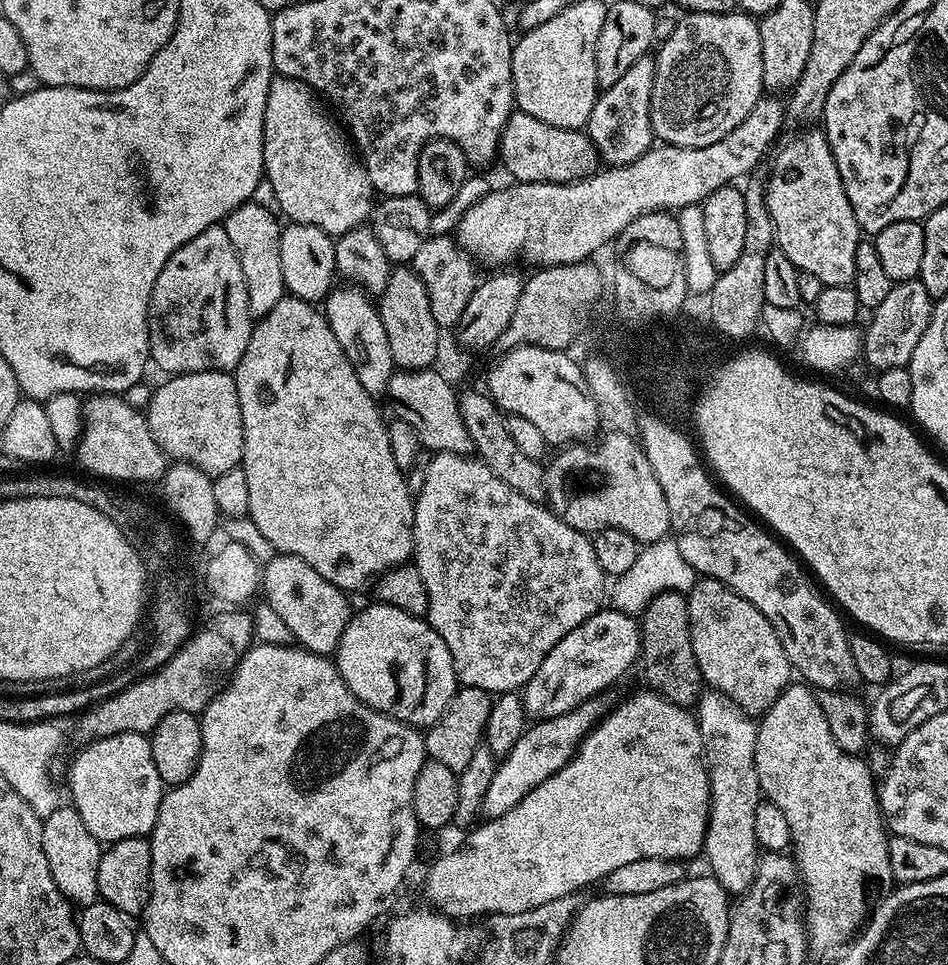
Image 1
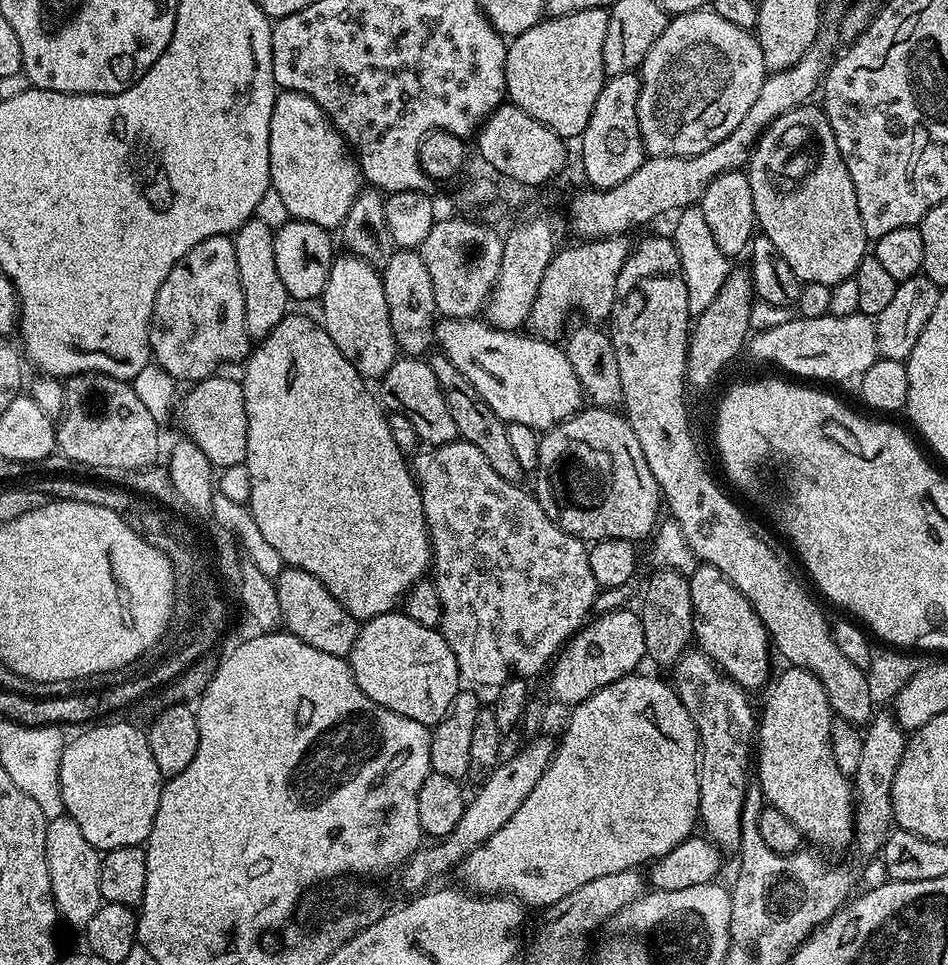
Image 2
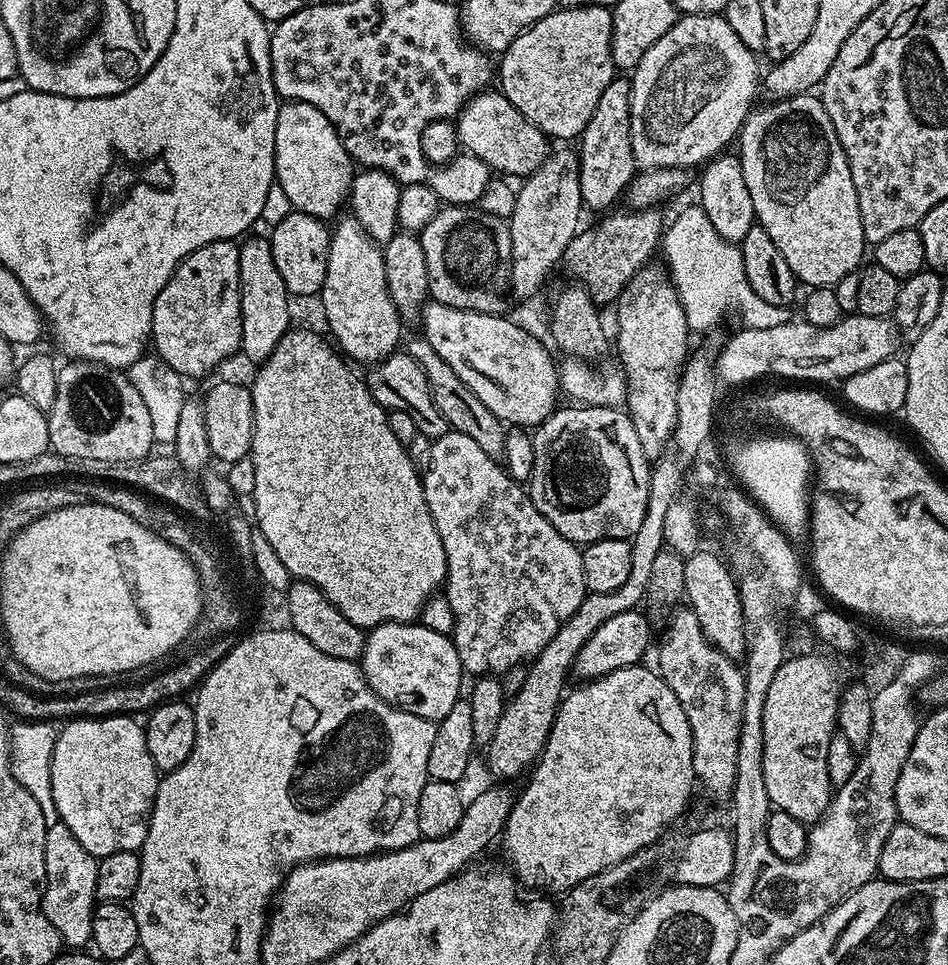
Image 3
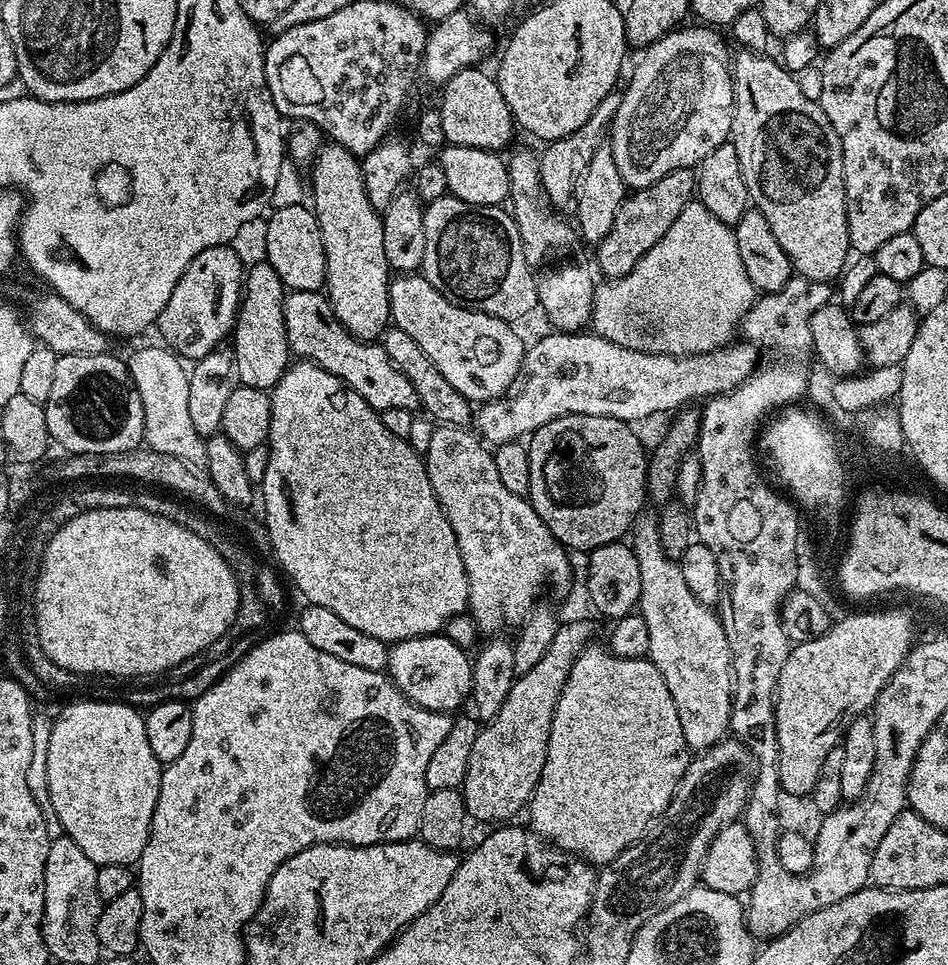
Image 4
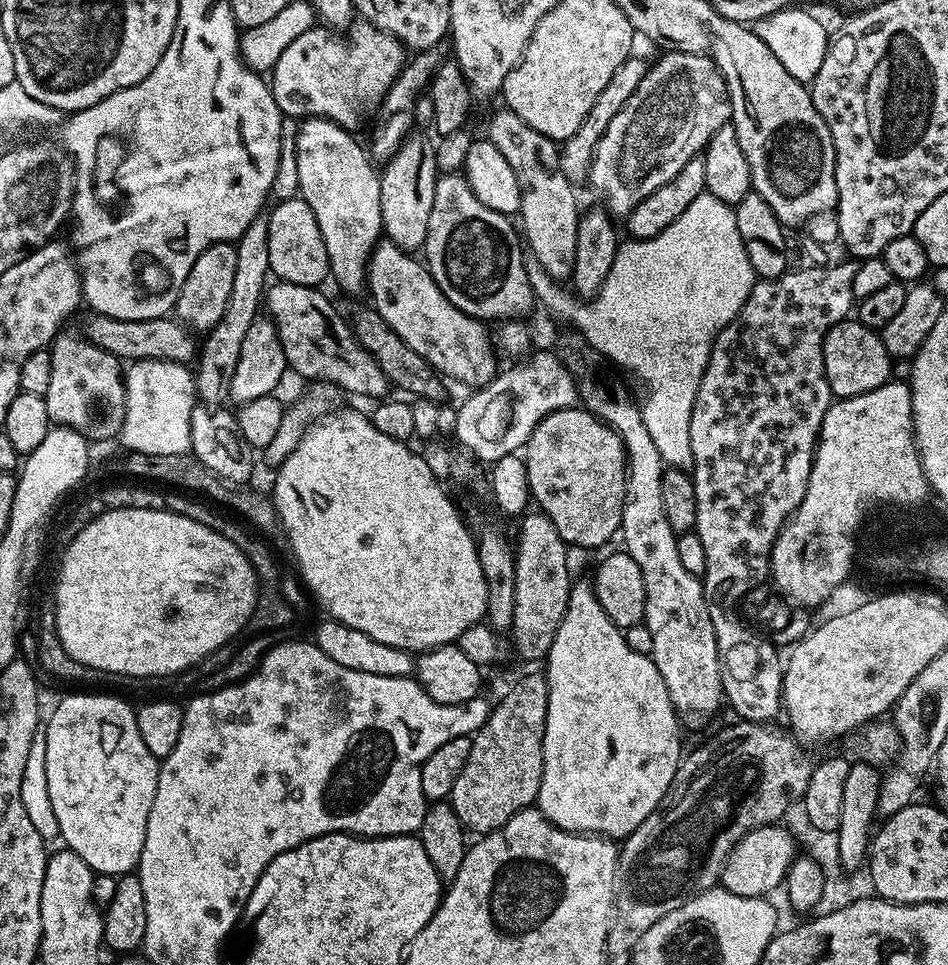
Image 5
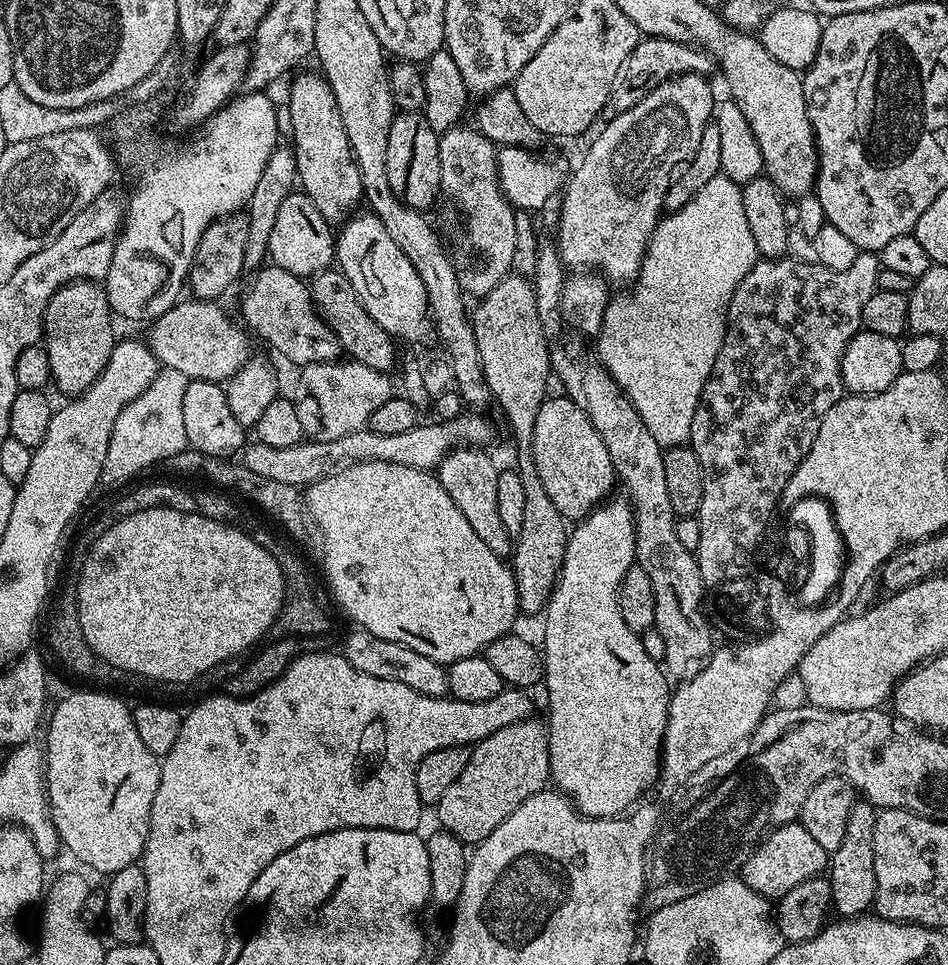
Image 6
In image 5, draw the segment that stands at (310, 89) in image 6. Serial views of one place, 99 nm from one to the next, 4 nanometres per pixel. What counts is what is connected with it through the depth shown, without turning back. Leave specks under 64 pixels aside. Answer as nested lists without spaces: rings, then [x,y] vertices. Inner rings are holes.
[[[320,116],[304,118],[299,121],[300,129],[296,132],[296,184],[300,187],[298,192],[299,199],[307,202],[310,210],[314,210],[314,218],[318,218],[318,230],[322,230],[322,242],[326,244],[326,258],[328,259],[328,271],[331,279],[336,279],[336,284],[344,292],[361,292],[366,288],[366,277],[368,275],[368,258],[372,254],[373,248],[376,247],[382,236],[382,206],[380,205],[380,172],[377,167],[370,161],[369,153],[355,140],[353,133],[347,128],[342,128],[324,120]]]

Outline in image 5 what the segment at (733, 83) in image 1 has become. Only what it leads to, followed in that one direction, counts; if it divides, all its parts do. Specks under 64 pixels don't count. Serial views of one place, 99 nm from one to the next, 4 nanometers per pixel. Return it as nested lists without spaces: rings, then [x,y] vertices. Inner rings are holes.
[[[675,50],[665,51],[665,56],[660,56],[649,67],[648,73],[642,78],[642,82],[638,82],[638,90],[634,90],[632,97],[624,103],[622,110],[618,110],[618,114],[614,114],[614,122],[610,122],[610,126],[606,126],[606,134],[602,134],[602,138],[596,147],[596,157],[592,160],[592,168],[588,171],[588,180],[592,188],[598,195],[604,199],[603,207],[607,209],[613,217],[627,218],[633,210],[638,206],[638,202],[642,202],[654,190],[658,190],[658,186],[666,186],[666,182],[670,182],[674,178],[674,174],[678,174],[678,170],[682,170],[682,166],[686,166],[686,162],[690,162],[690,158],[701,155],[707,148],[710,138],[714,138],[714,134],[723,124],[729,123],[732,118],[732,104],[728,100],[728,87],[722,78],[722,74],[718,70],[718,66],[714,66],[714,62],[709,56],[699,56],[698,54],[690,54],[689,52],[678,52]]]

